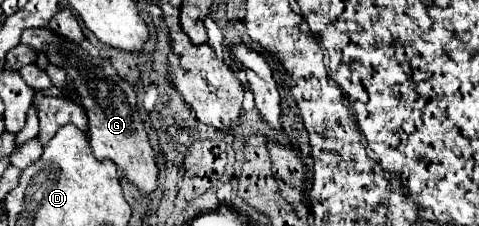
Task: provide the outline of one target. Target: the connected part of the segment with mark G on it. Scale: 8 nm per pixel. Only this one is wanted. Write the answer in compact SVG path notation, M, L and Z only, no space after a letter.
M49 27L25 29L21 35L21 43L29 45L37 53L43 53L51 65L63 67L67 77L73 79L73 87L79 95L79 103L87 113L89 141L93 155L97 159L111 159L113 163L117 163L123 175L127 175L127 179L135 183L143 195L153 193L157 189L159 169L155 165L155 153L149 145L145 125L139 117L137 95L133 87L123 77L119 77L111 61L105 57L91 57L79 43L73 43L53 33Z

